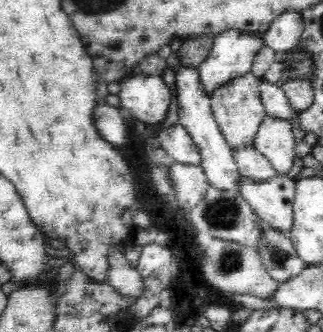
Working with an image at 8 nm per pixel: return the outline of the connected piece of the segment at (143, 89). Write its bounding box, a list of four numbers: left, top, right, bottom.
[119,71,171,128]

